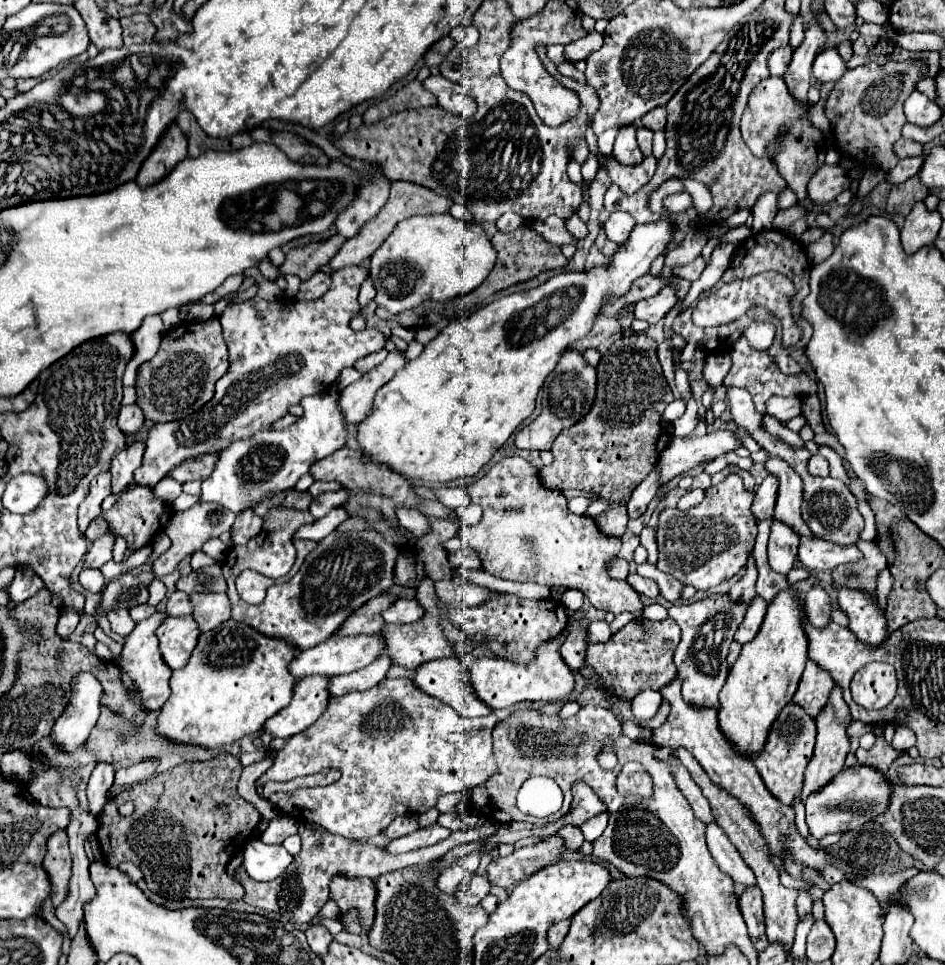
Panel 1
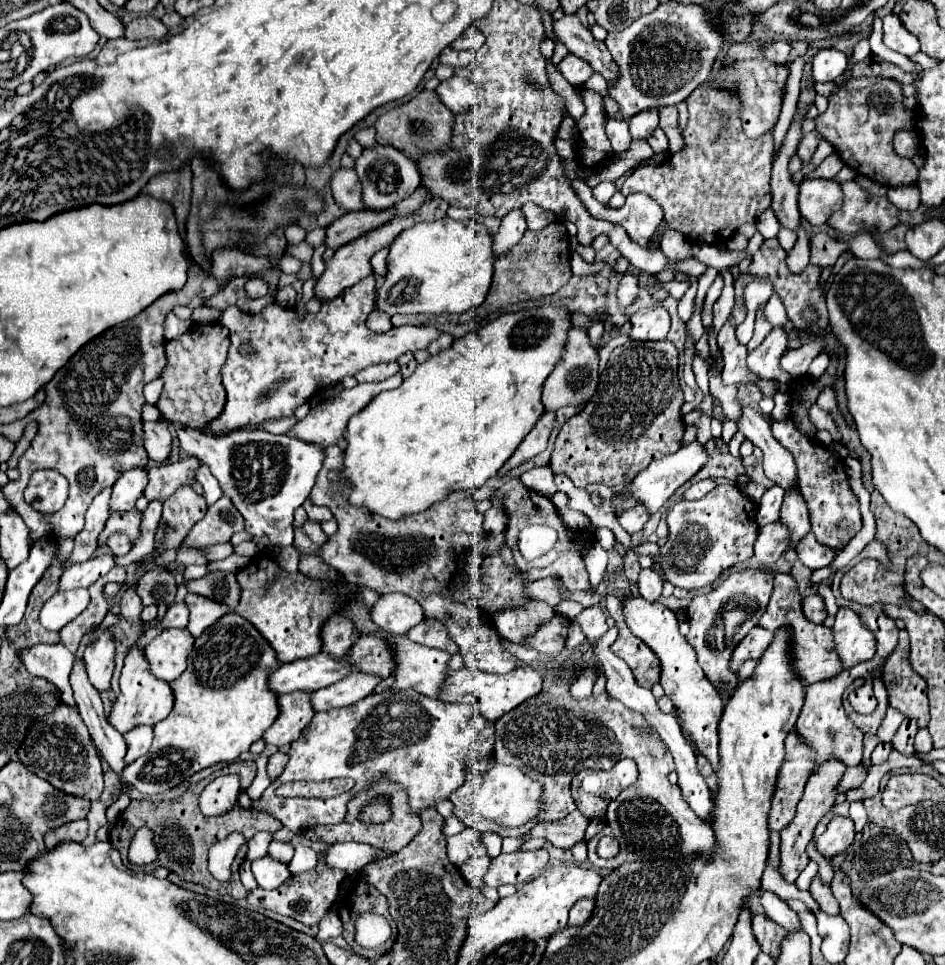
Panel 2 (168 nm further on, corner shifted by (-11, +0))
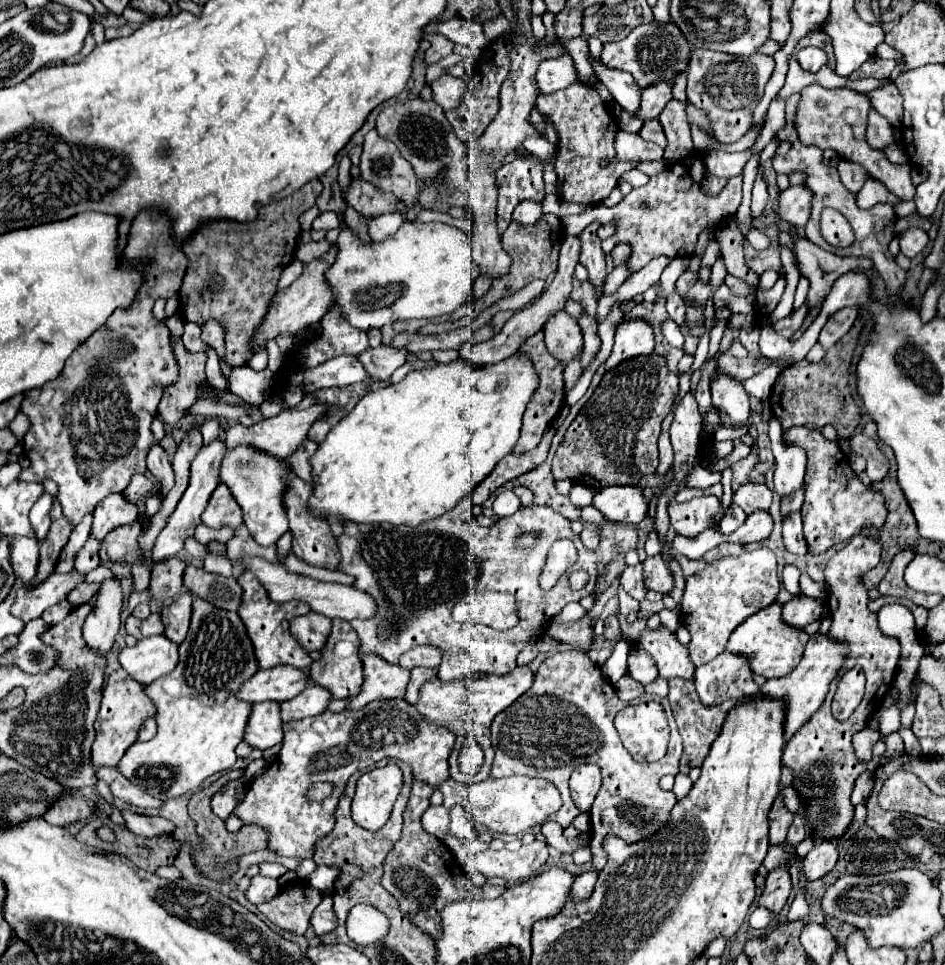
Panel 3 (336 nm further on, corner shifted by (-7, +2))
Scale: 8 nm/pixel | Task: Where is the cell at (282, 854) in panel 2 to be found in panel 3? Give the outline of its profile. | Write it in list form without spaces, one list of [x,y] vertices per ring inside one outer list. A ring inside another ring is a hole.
[[[270,861],[260,863],[260,873],[266,875],[266,877],[282,877],[286,871],[288,869],[284,865],[280,865],[280,863],[270,863]]]

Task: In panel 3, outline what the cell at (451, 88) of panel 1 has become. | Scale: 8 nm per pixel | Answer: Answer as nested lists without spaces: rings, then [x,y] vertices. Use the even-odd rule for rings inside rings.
[[[452,75],[438,77],[434,83],[430,83],[430,87],[432,87],[432,99],[444,111],[456,109],[466,93],[466,81],[462,77],[452,77]]]

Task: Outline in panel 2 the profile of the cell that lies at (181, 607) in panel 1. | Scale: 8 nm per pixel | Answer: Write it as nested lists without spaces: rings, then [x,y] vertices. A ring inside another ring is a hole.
[[[176,603],[166,609],[166,615],[154,623],[154,627],[170,629],[170,627],[186,627],[188,625],[188,607],[186,603]]]

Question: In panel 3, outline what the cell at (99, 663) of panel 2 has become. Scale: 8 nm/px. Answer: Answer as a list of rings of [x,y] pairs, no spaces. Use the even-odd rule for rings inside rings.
[[[106,579],[98,591],[98,601],[92,613],[86,617],[82,635],[86,645],[96,655],[106,655],[120,629],[120,607],[122,607],[122,589],[120,581]]]

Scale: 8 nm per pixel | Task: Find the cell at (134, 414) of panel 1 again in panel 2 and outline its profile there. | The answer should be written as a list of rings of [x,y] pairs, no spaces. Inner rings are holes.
[[[144,423],[144,447],[148,451],[150,461],[166,463],[172,451],[172,435],[168,431],[168,423]]]

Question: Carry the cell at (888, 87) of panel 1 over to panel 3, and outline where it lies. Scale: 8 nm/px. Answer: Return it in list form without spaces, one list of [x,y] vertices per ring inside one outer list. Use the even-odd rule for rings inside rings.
[[[808,85],[802,89],[802,99],[796,113],[796,131],[804,145],[814,145],[818,149],[834,149],[842,159],[862,165],[870,177],[884,183],[896,197],[910,201],[914,197],[912,167],[908,163],[894,165],[882,151],[874,151],[866,143],[866,123],[868,111],[872,109],[870,97],[852,89],[824,89],[820,85]]]

